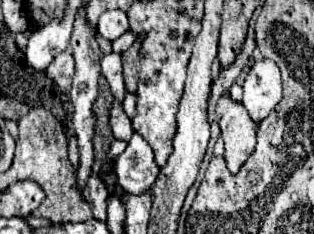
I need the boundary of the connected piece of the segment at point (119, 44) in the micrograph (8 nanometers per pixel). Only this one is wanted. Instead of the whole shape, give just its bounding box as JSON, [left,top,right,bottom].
[113,30,135,54]

